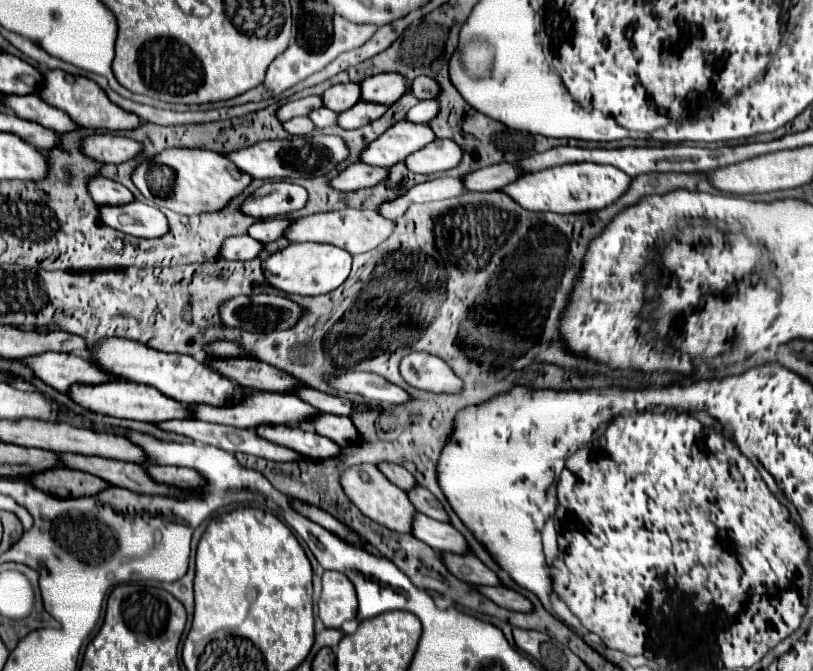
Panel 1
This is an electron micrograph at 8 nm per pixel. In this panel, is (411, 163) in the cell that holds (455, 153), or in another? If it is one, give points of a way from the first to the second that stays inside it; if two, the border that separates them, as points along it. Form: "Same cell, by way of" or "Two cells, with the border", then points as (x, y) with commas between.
Same cell, by way of (433, 165)

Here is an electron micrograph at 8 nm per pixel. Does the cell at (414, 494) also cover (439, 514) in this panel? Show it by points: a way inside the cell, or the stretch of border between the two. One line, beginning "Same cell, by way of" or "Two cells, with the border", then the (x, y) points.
Same cell, by way of (434, 512)

